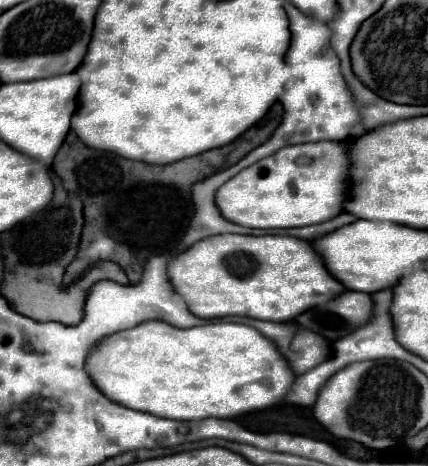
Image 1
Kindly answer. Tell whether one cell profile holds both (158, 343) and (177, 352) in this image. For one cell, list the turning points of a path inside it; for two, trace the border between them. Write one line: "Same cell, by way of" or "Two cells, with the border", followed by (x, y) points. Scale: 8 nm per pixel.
Same cell, by way of (170, 343)

